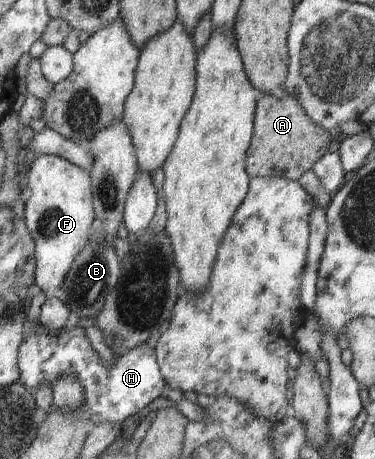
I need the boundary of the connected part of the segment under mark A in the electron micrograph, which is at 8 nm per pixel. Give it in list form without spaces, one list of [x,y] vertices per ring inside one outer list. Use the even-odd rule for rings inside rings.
[[[285,88],[274,90],[272,94],[262,93],[258,97],[253,136],[247,150],[246,172],[250,177],[284,177],[297,181],[329,152],[331,141],[330,133],[310,120],[300,102]]]

